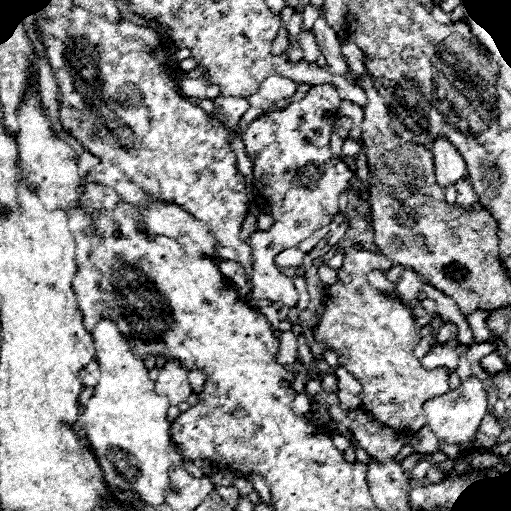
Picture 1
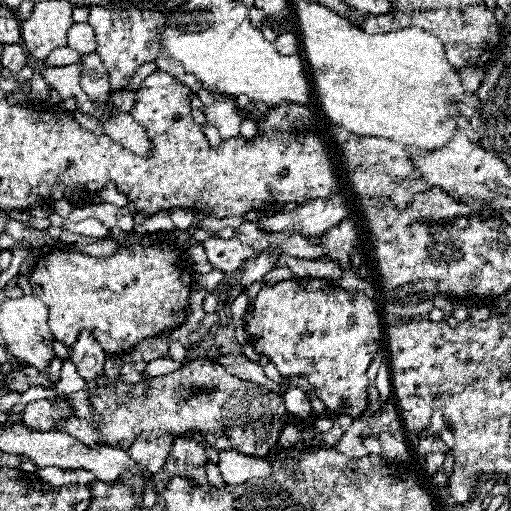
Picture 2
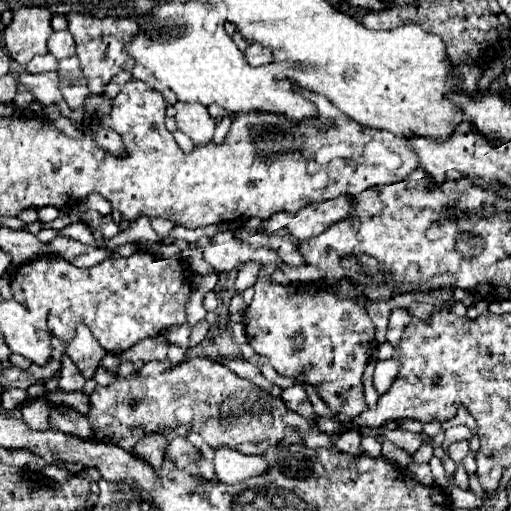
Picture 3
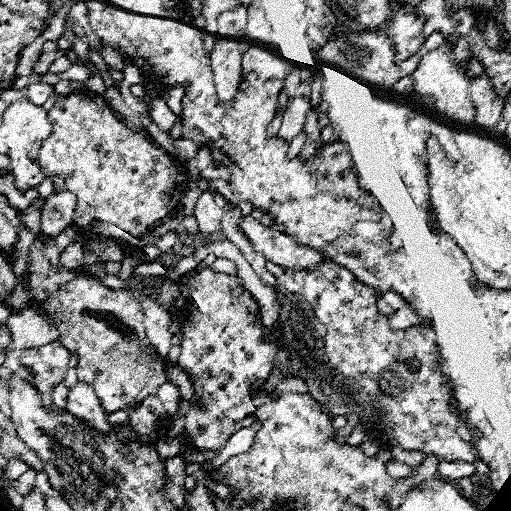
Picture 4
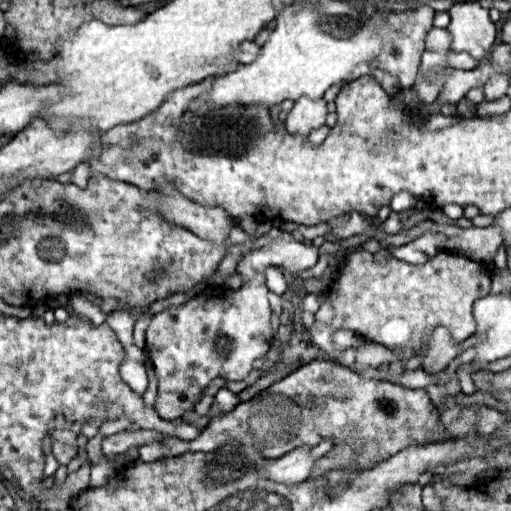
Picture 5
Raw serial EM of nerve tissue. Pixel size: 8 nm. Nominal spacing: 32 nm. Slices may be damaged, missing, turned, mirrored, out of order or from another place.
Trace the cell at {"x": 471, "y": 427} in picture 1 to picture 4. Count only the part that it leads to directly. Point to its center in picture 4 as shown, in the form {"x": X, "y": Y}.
{"x": 26, "y": 126}

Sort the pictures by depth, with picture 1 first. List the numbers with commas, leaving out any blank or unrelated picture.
1, 5, 3, 2, 4

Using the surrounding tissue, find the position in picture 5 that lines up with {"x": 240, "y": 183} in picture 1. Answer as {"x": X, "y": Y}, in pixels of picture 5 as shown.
{"x": 187, "y": 287}

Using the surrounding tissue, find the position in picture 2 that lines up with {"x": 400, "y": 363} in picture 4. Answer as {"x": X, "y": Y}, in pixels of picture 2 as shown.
{"x": 436, "y": 232}

